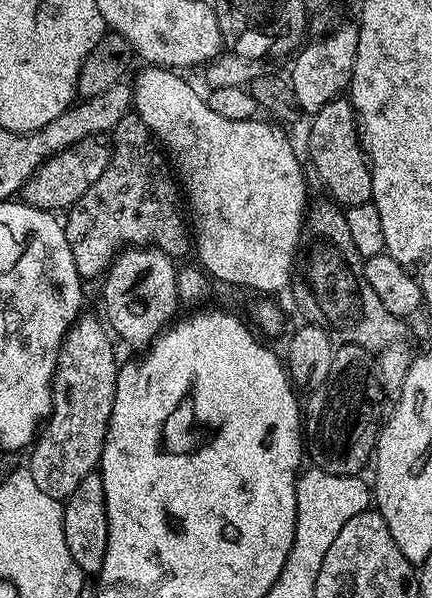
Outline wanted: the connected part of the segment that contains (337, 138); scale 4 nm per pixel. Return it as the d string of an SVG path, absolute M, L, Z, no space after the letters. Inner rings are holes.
M341 95L326 103L322 111L311 114L312 126L308 129L308 157L316 168L322 184L328 188L327 196L341 207L366 204L372 200L372 168L364 155L364 148L360 146L360 130L356 128L356 112L352 109L352 102L347 96Z

